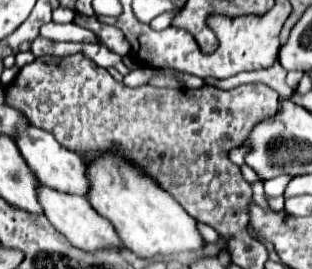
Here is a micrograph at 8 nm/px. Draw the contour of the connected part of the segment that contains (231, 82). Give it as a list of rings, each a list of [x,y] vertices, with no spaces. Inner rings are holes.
[[[275,64],[273,68],[269,70],[261,70],[261,72],[241,72],[241,74],[235,74],[227,80],[213,80],[213,78],[205,78],[207,84],[213,84],[213,86],[219,86],[223,90],[229,90],[229,88],[235,88],[239,84],[245,84],[245,82],[263,82],[271,88],[275,88],[279,92],[279,102],[285,102],[291,98],[293,90],[289,86],[285,86],[285,70]]]

